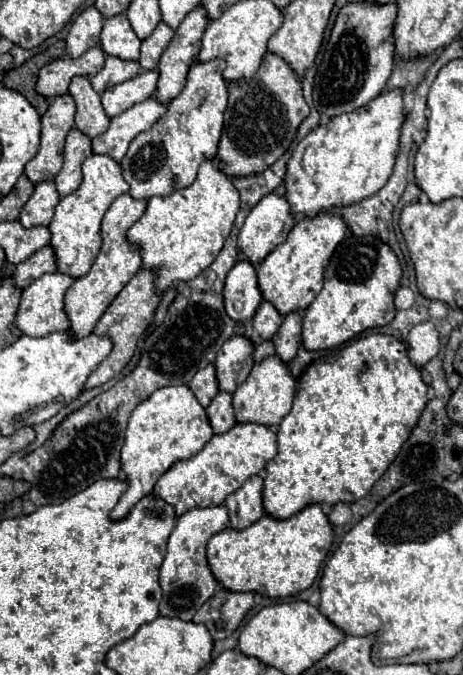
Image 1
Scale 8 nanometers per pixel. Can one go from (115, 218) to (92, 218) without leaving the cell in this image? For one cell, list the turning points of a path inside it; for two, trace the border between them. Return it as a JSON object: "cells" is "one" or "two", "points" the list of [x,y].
{"cells":"two","points":[[86,273],[92,268],[102,248],[101,226],[106,211],[108,211],[110,205],[120,195],[129,192]]}

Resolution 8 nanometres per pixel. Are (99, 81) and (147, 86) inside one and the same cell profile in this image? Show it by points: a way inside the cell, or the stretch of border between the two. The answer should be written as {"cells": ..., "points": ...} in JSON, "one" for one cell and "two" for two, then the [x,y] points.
{"cells":"two","points":[[101,94],[114,85],[119,85],[124,83],[124,81],[128,81],[128,79],[133,79],[141,69]]}

